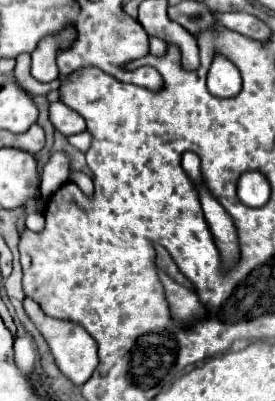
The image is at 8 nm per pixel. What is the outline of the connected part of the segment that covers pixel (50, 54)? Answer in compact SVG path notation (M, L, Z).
M68 28L64 34L56 34L56 38L44 38L44 42L40 42L40 46L32 52L32 76L40 82L56 80L56 50L60 50L60 46L68 46L68 42L72 42L74 38L74 28Z

